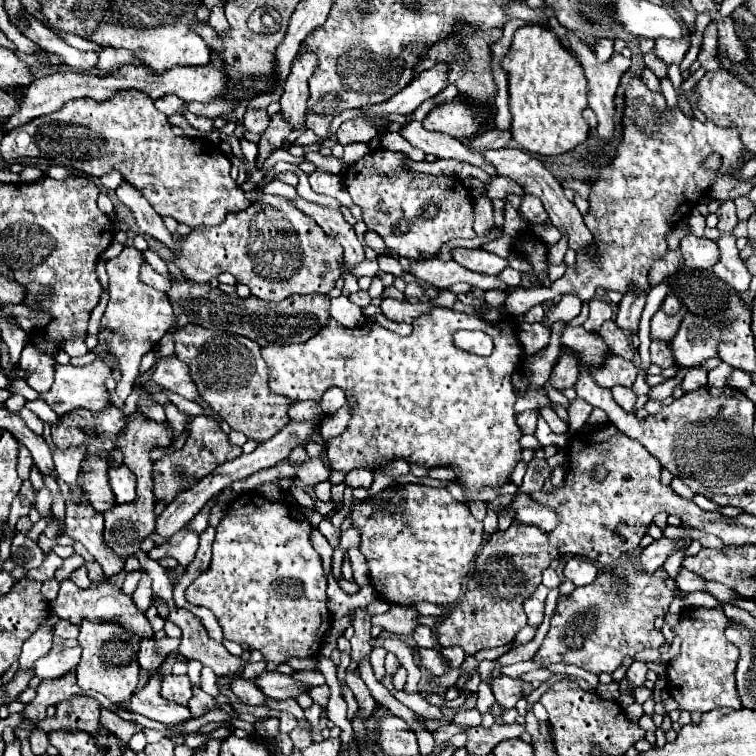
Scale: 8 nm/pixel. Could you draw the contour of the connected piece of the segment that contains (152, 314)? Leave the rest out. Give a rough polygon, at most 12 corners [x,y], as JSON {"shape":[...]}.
{"shape":[[132,245],[106,263],[96,353],[118,357],[122,401],[168,331],[166,293],[140,281]]}

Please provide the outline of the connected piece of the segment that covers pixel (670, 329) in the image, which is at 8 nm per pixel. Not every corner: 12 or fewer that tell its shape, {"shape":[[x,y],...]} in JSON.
{"shape":[[682,305],[676,315],[656,311],[650,337],[670,341],[688,309]]}

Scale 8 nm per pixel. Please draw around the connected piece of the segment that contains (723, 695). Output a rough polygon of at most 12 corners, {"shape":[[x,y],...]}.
{"shape":[[722,607],[674,627],[670,695],[692,721],[740,709]]}

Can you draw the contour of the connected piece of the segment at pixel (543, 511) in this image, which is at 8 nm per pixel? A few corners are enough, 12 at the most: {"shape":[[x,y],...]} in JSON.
{"shape":[[514,493],[498,515],[514,513],[512,523],[536,525],[548,533],[556,513],[536,505],[526,493]]}

